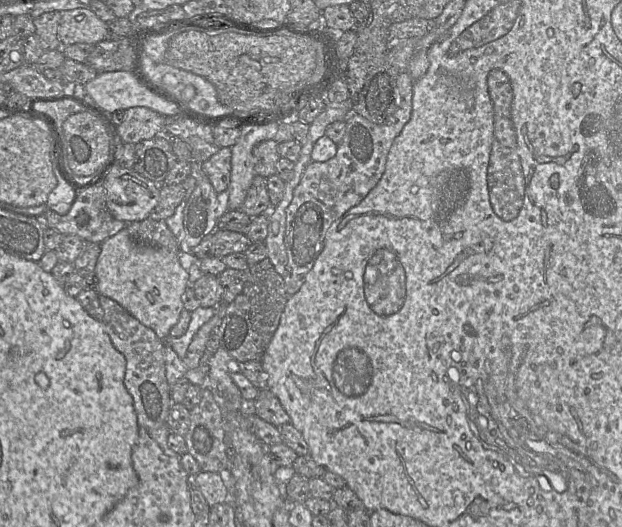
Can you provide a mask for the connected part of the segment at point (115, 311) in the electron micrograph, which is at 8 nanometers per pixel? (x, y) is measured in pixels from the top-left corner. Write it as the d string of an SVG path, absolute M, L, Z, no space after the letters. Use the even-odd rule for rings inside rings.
M99 295L104 310L102 322L114 347L126 359L124 384L133 398L139 428L156 429L167 424L171 405L171 387L166 378L164 347L165 341L139 322L126 309L113 299Z

